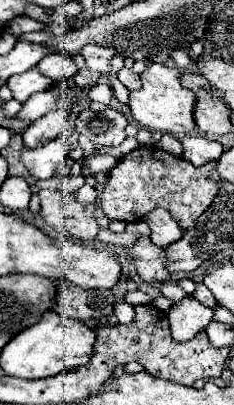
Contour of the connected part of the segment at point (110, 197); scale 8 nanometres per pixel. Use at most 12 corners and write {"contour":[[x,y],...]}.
{"contour":[[139,146],[109,170],[101,208],[137,222],[161,206],[183,230],[211,206],[215,162]]}

